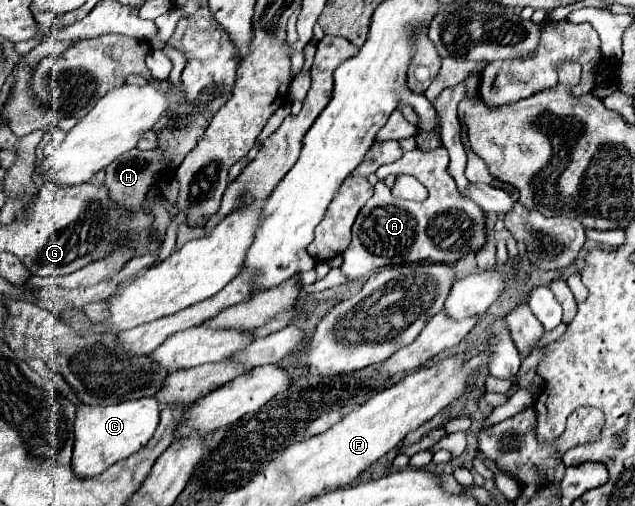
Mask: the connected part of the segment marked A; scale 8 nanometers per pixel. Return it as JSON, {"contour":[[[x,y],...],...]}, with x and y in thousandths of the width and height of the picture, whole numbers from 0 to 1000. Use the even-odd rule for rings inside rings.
{"contour":[[[688,291],[676,302],[650,294],[644,302],[635,302],[628,318],[600,326],[594,334],[597,362],[591,366],[591,385],[565,417],[556,445],[556,476],[540,500],[543,516],[537,524],[537,536],[546,543],[546,551],[565,551],[597,528],[613,524],[641,524],[660,516],[717,520],[729,504],[751,500],[754,492],[761,492],[767,476],[764,421],[748,401],[723,389],[717,354],[704,342],[704,326],[704,294]],[[613,342],[650,346],[672,370],[676,393],[663,401],[622,393],[613,370],[603,362],[603,350],[609,350]]]}

